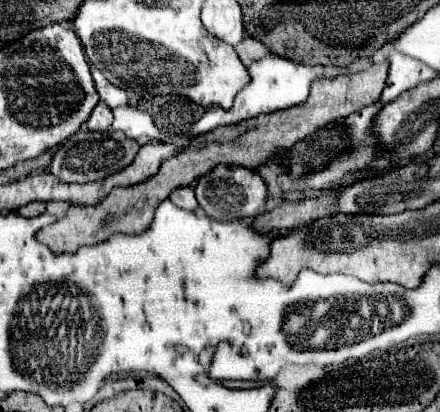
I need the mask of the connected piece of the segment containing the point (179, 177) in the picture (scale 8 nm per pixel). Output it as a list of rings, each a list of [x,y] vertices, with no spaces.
[[[376,62],[362,72],[316,80],[304,104],[288,108],[288,110],[280,110],[276,114],[262,114],[258,118],[242,122],[240,126],[216,128],[208,134],[196,136],[188,142],[184,150],[164,160],[160,164],[158,174],[154,174],[146,182],[140,182],[134,186],[118,186],[100,204],[94,204],[94,206],[70,206],[64,218],[42,228],[36,238],[40,238],[52,252],[76,252],[76,248],[80,246],[100,244],[118,232],[138,234],[150,226],[156,206],[164,202],[164,198],[168,198],[168,194],[176,186],[190,184],[192,180],[204,176],[208,170],[212,170],[212,166],[218,166],[218,164],[226,164],[226,166],[238,164],[244,168],[258,170],[270,158],[280,154],[280,150],[284,152],[290,150],[298,140],[304,140],[306,136],[326,126],[328,122],[346,118],[348,114],[368,104],[374,104],[386,86],[386,78],[388,78],[388,62]]]

